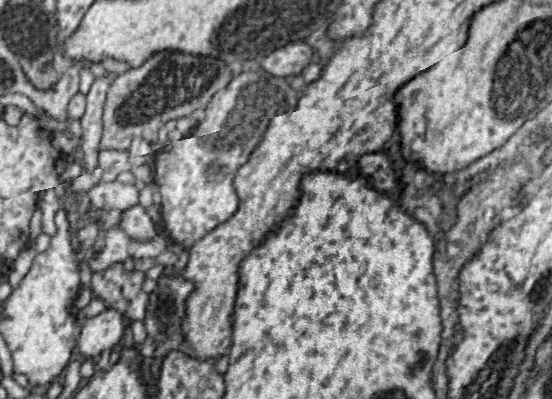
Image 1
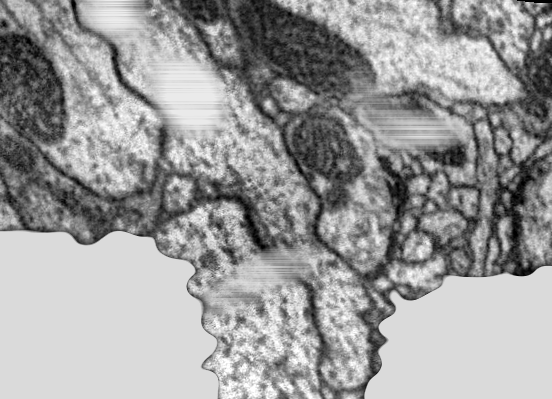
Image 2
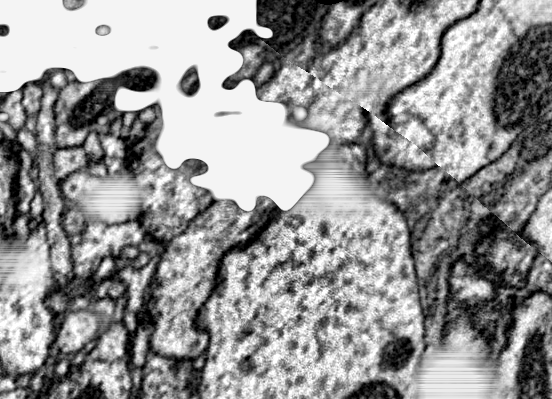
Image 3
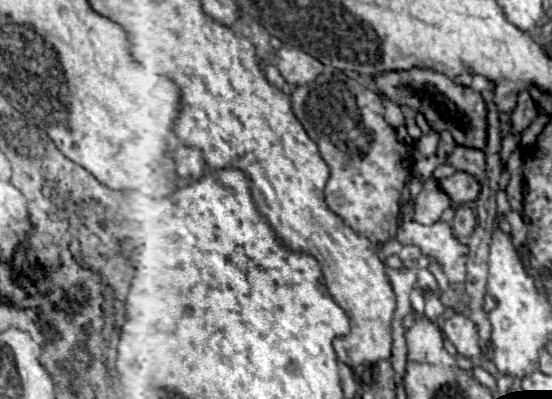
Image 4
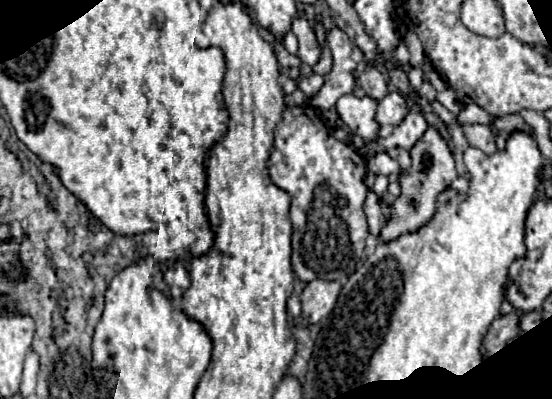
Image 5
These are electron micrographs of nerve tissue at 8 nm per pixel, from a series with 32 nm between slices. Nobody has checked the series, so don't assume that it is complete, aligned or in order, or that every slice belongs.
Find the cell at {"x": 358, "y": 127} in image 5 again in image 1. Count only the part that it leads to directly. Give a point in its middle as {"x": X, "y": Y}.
{"x": 134, "y": 221}

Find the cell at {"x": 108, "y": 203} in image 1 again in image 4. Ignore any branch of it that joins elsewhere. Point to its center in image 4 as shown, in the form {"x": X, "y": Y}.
{"x": 463, "y": 189}

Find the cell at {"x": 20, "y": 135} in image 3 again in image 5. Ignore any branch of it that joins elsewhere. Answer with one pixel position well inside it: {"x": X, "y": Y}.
{"x": 444, "y": 113}

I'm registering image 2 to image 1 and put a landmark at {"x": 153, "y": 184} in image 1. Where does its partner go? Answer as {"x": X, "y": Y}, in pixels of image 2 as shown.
{"x": 399, "y": 212}

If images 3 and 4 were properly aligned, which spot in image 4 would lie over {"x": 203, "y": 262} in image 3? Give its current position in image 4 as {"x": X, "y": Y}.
{"x": 336, "y": 264}

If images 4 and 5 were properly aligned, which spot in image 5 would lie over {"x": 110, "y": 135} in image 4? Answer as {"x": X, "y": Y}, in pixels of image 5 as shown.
{"x": 131, "y": 360}

